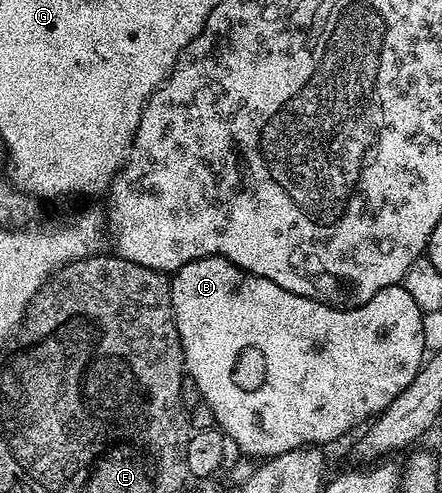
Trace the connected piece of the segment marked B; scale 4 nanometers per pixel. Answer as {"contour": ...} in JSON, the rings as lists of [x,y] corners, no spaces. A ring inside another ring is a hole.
{"contour":[[[210,255],[192,263],[186,263],[181,270],[170,276],[169,282],[175,324],[183,346],[183,366],[186,374],[193,377],[197,389],[203,394],[203,402],[209,405],[209,409],[213,409],[218,430],[222,431],[234,446],[236,443],[245,454],[252,455],[247,457],[255,461],[266,461],[281,453],[289,453],[298,447],[319,447],[324,445],[323,443],[331,443],[334,439],[341,438],[343,434],[354,432],[360,425],[366,424],[372,417],[381,414],[410,385],[413,377],[417,377],[419,368],[425,362],[422,339],[422,319],[425,312],[419,308],[417,301],[413,301],[413,297],[409,297],[409,293],[401,285],[381,289],[369,301],[348,306],[348,311],[342,311],[339,305],[289,293],[289,289],[281,289],[281,285],[273,285],[273,281],[265,277],[257,277],[253,273],[243,271],[219,255]],[[335,351],[363,351],[363,391],[379,391],[379,407],[375,407],[375,395],[371,395],[371,407],[367,407],[367,411],[359,415],[359,423],[356,419],[351,419],[351,423],[343,419],[343,415],[347,415],[347,407],[355,407],[355,391],[335,391]]]}

